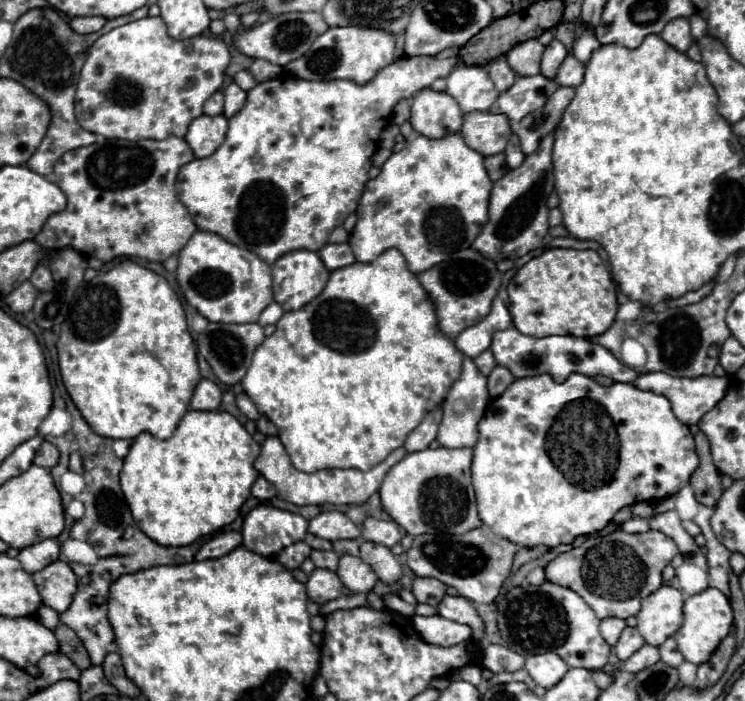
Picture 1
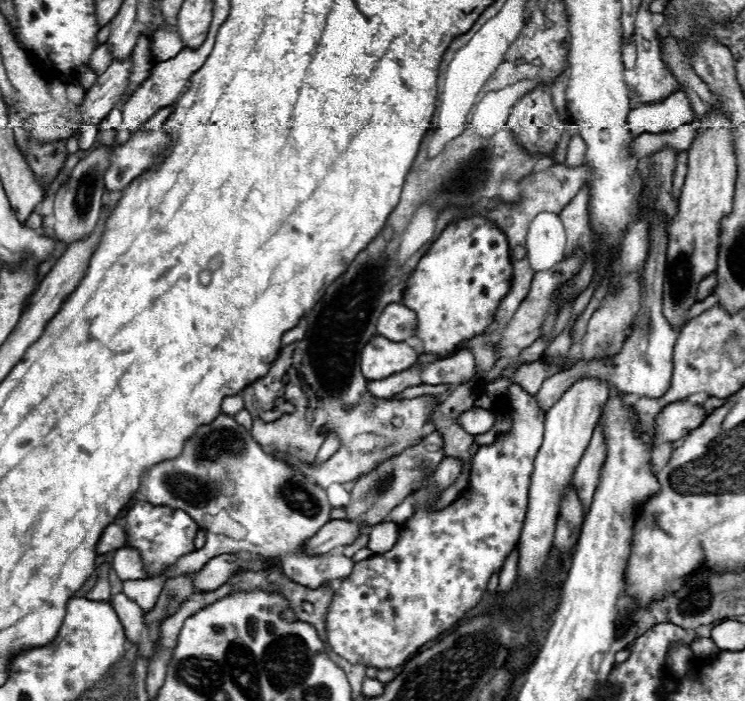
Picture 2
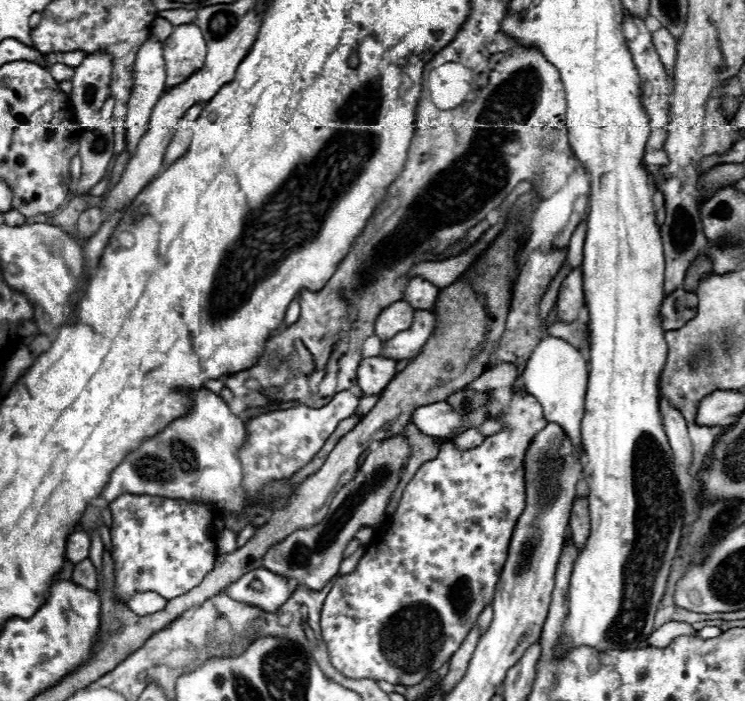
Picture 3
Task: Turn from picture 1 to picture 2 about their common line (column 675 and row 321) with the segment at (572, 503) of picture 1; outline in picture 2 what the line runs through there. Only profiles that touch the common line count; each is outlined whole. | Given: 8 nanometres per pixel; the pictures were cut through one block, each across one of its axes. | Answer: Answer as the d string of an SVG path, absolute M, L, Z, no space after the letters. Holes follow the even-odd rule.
M470 214L460 216L452 224L448 224L444 232L432 242L428 252L420 258L416 270L406 282L402 298L402 304L416 312L414 336L422 340L422 352L444 358L454 352L458 342L470 340L480 332L484 332L494 322L494 314L500 302L510 292L512 274L514 270L510 266L508 238L498 226L494 226L494 222L490 222L480 214Z

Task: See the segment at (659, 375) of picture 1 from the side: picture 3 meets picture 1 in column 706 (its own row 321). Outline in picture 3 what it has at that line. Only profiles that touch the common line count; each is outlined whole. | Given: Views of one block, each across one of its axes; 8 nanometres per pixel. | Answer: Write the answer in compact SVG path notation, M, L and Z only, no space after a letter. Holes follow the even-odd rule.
M394 302L386 310L382 310L382 314L378 314L374 332L380 340L390 340L398 332L408 330L412 324L412 318L414 318L412 306L408 306L406 302Z

